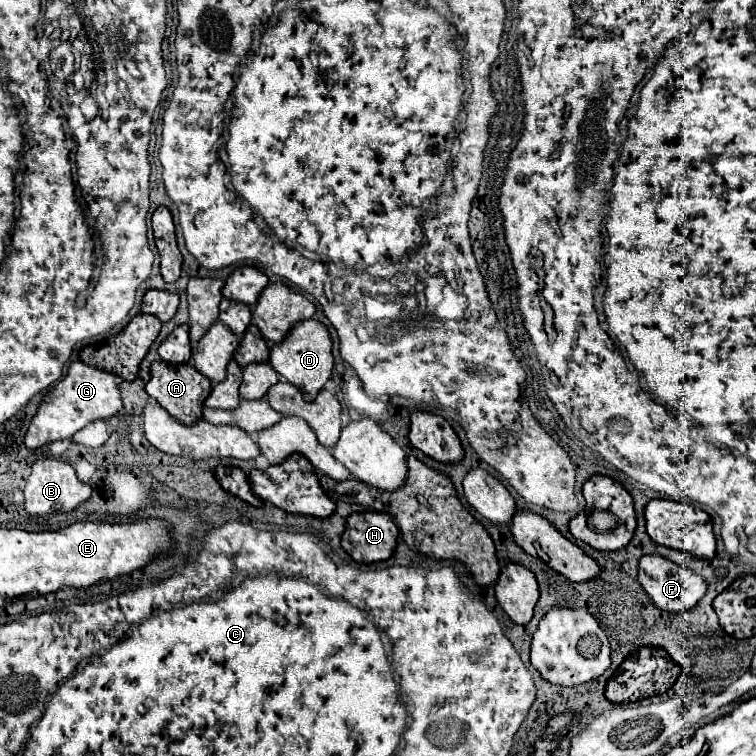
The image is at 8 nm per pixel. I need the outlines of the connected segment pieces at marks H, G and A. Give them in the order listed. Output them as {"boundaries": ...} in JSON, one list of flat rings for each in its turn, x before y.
{"boundaries":[[[355,512,347,518,341,546,355,562,371,564,393,554,397,536,397,522,387,512]],[[71,362,65,380,59,380,51,388,51,402,43,400,37,414,33,416,29,430,25,434,25,446,27,448,41,448,49,442,73,438,77,430,87,426,89,422,95,422,99,418,109,418,117,414,123,408,119,386,115,382,115,376,111,372,87,366,83,362]],[[159,360,151,364,151,380,147,382,145,392,153,396,173,418,177,418,183,424,193,424,201,418,203,402,211,392,211,380,195,368,191,368,189,364,169,364]]]}

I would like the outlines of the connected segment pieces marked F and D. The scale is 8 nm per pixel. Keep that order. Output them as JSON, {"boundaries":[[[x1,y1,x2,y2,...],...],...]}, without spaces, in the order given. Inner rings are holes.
{"boundaries":[[[643,556,639,560,639,584,651,598,653,606,657,606,659,610,665,610,665,612,691,610,707,592,707,582,701,576,697,576,691,570,685,570,661,556]],[[315,318,297,322,279,344,273,344,269,352,269,364,289,384,299,388,307,402,311,402,317,396,317,392,323,388,323,384,331,378,333,356,331,356,331,338,327,328]]]}

